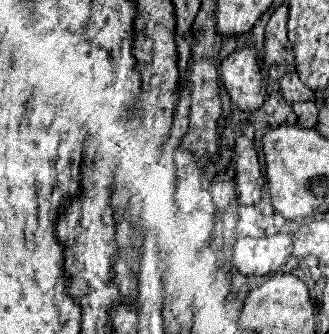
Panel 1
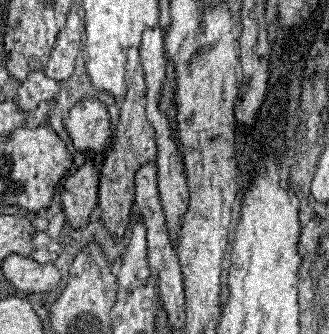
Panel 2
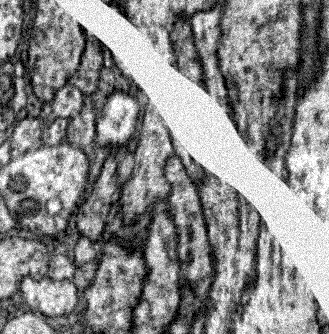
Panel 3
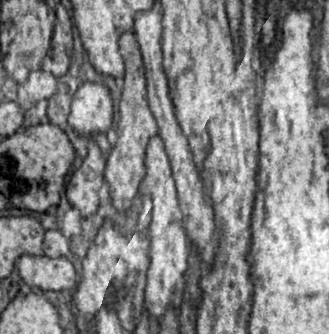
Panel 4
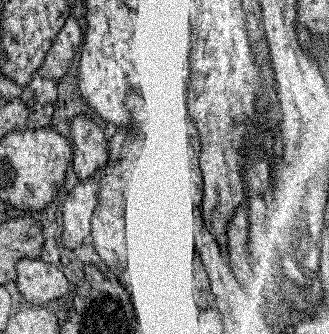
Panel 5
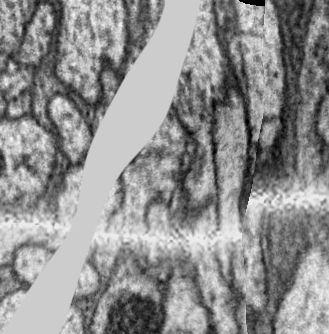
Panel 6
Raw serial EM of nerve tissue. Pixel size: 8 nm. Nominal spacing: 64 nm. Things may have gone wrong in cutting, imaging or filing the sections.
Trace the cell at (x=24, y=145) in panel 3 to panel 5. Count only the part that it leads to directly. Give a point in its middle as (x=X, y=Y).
(x=14, y=117)

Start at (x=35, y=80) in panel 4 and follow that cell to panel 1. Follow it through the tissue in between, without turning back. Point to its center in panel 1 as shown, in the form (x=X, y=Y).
(x=292, y=91)

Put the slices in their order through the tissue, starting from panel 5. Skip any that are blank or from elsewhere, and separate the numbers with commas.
5, 6, 2, 4, 3, 1

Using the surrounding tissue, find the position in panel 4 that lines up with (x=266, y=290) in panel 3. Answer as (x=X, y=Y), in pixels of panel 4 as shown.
(x=278, y=219)

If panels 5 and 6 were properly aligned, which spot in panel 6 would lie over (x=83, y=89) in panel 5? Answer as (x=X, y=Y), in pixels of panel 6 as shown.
(x=61, y=77)

